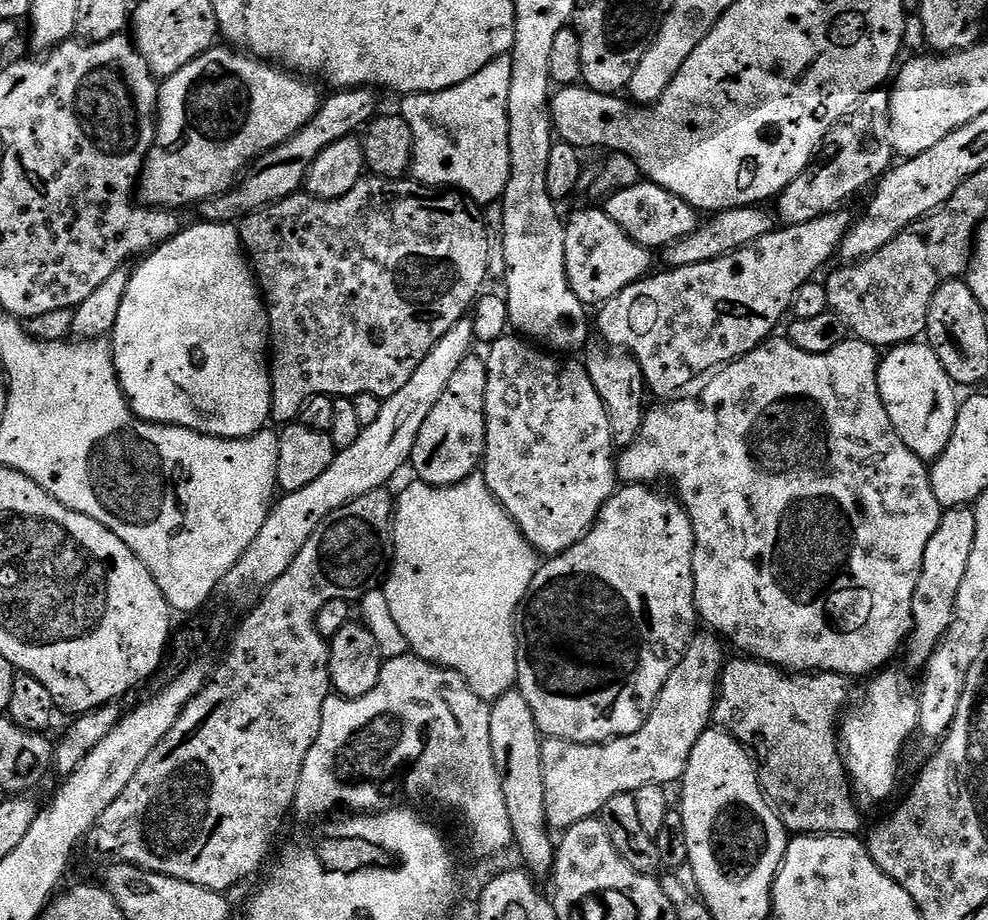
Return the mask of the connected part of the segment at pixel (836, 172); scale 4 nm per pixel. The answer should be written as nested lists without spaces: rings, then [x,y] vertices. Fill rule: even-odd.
[[[884,90],[866,94],[832,127],[808,169],[775,197],[774,212],[781,225],[814,222],[814,218],[837,211],[855,192],[862,191],[867,184],[875,185],[893,167],[888,98],[889,93]]]

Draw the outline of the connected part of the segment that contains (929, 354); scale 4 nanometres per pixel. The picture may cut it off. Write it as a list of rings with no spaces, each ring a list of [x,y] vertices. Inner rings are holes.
[[[924,342],[896,345],[880,361],[878,390],[882,402],[886,406],[886,414],[890,414],[890,422],[896,433],[902,438],[902,442],[906,442],[906,446],[919,460],[936,461],[944,453],[954,434],[958,411],[957,389],[954,387],[952,379],[946,374],[942,362],[938,362],[938,354],[934,354],[934,350]]]

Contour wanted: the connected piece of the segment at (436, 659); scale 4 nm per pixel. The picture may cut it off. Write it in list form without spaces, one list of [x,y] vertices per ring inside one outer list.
[[[473,474],[445,488],[435,488],[432,484],[411,482],[401,490],[400,496],[394,500],[394,515],[392,517],[392,547],[394,555],[390,560],[390,571],[382,584],[382,591],[386,594],[386,602],[390,602],[390,610],[402,634],[406,634],[409,649],[421,660],[429,660],[431,664],[439,664],[441,668],[449,668],[456,672],[478,694],[478,698],[485,702],[497,700],[502,694],[513,691],[516,683],[516,612],[520,609],[522,598],[526,590],[530,590],[530,582],[534,582],[538,567],[538,554],[526,542],[522,530],[510,518],[510,514],[496,501],[496,495],[489,490],[483,475]]]

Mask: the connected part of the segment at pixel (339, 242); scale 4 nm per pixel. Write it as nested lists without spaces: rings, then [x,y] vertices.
[[[365,175],[346,194],[337,200],[318,200],[315,196],[297,194],[287,196],[276,204],[261,208],[250,216],[243,217],[239,225],[241,245],[251,263],[252,271],[260,295],[264,297],[264,306],[268,309],[268,331],[270,333],[270,371],[272,374],[272,415],[277,425],[284,426],[299,417],[300,409],[312,396],[330,396],[333,398],[351,398],[358,394],[374,394],[387,398],[398,394],[414,370],[422,362],[451,328],[465,319],[466,313],[475,305],[481,295],[484,280],[488,274],[489,225],[482,215],[481,205],[459,190],[449,190],[443,186],[421,184],[415,178],[386,180],[382,176]]]

